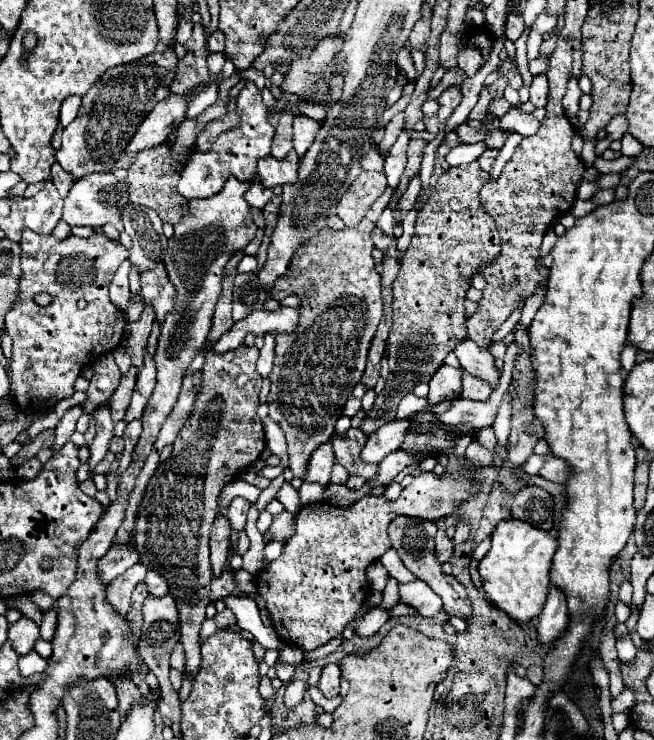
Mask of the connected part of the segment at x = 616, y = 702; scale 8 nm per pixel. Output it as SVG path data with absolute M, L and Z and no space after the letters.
M624 688L624 692L618 698L612 700L612 712L624 712L624 714L628 714L632 704L634 704L634 694L632 694L630 688Z

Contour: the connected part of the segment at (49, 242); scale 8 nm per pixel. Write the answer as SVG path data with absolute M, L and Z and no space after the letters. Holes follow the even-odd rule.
M24 230L24 234L32 234L32 240L20 240L22 246L22 276L18 286L18 298L6 314L6 332L12 338L12 360L8 362L8 382L14 404L24 414L44 414L50 412L56 402L62 398L70 398L74 390L76 378L82 374L84 366L92 362L92 354L106 354L120 346L126 320L122 310L118 310L108 298L108 286L120 266L128 258L128 250L114 240L108 240L102 232L96 232L92 238L68 236L66 240L56 240L54 236L40 236L32 230ZM36 294L50 294L52 302L48 306L36 304Z

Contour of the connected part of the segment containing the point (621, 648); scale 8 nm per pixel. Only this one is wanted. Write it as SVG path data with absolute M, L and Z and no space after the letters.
M628 634L616 638L616 650L618 650L618 658L620 658L622 662L632 662L634 656L636 656L636 646L634 646L634 642L630 640Z

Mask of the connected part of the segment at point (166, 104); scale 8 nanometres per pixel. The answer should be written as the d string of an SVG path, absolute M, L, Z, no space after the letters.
M164 98L154 106L154 110L144 118L142 126L136 130L132 140L126 146L126 152L136 154L144 148L158 146L168 138L172 128L176 128L186 118L186 106L182 106L182 98Z

